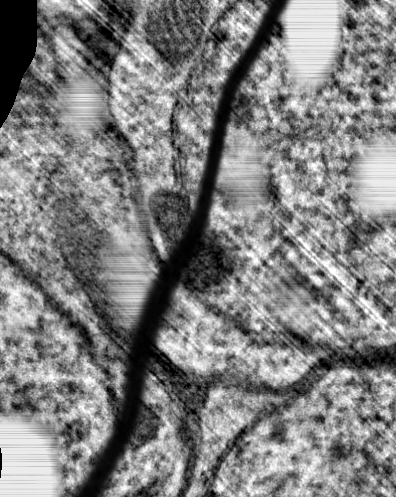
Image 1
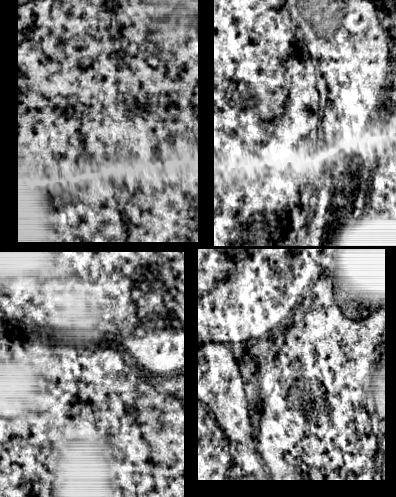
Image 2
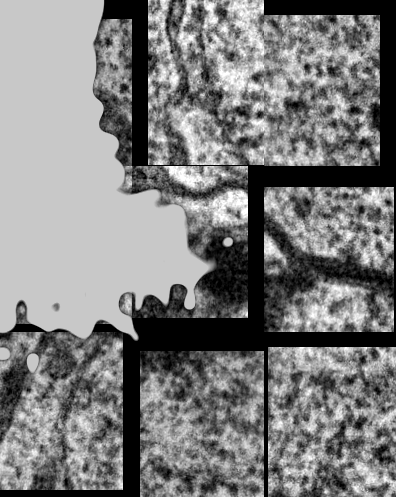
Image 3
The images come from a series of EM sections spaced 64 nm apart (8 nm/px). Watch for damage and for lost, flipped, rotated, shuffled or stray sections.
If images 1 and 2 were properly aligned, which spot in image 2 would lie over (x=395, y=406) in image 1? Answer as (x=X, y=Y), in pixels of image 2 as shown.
(x=55, y=390)

